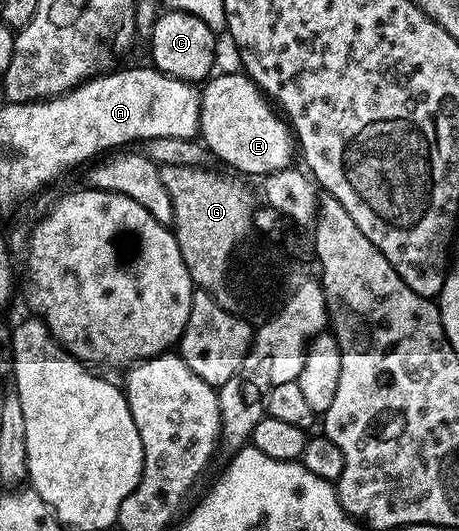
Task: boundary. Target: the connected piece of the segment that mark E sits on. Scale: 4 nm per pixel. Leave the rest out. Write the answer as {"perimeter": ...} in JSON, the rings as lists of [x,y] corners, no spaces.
{"perimeter":[[[243,71],[237,73],[221,73],[210,76],[201,89],[201,110],[199,111],[199,137],[206,150],[213,153],[230,170],[238,174],[250,173],[256,179],[264,179],[269,173],[280,169],[288,169],[295,161],[295,137],[282,114],[271,104],[268,97],[262,93]]]}

